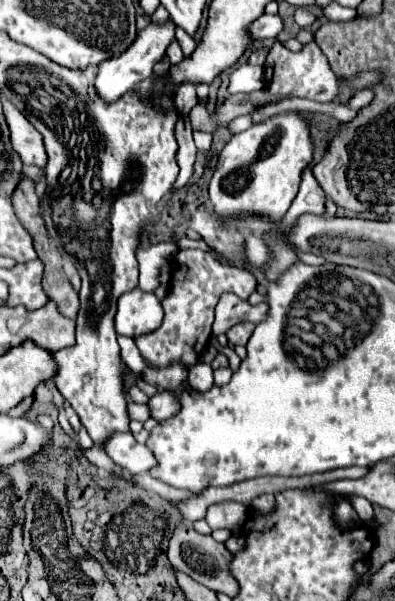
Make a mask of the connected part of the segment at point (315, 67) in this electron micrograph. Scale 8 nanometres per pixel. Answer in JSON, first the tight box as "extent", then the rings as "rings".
{"extent":[264,40,340,102],"rings":[[[312,40],[312,42],[304,44],[304,48],[300,52],[290,52],[280,42],[276,42],[270,48],[266,64],[264,64],[264,82],[266,82],[264,90],[270,92],[278,100],[308,98],[308,100],[316,100],[316,102],[328,102],[336,96],[340,80],[334,76],[334,72],[328,66],[326,56]]]}

